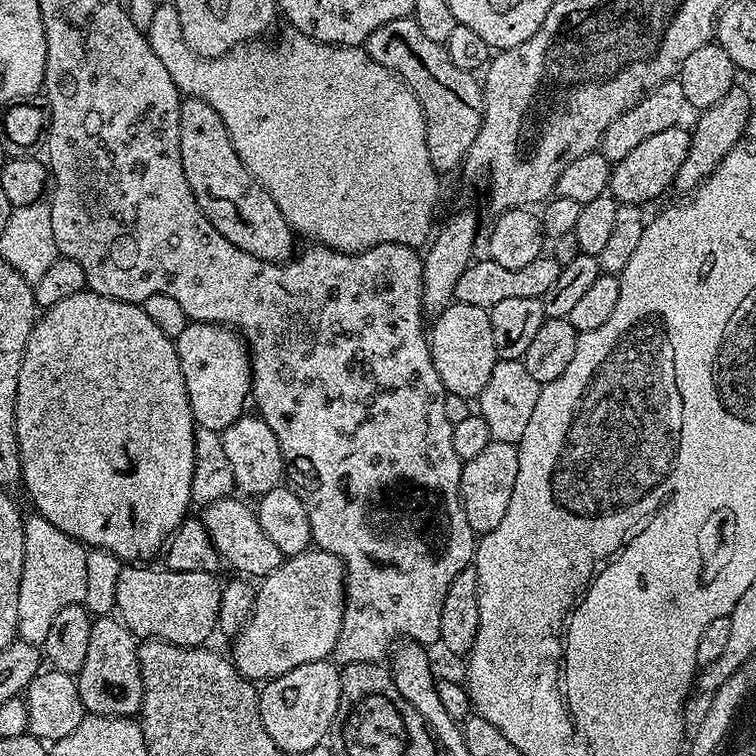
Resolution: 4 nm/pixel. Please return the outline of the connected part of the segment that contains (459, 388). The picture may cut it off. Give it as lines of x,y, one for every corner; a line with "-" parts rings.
453,302
442,315
431,321
430,347
434,370
438,370
438,378
442,378
442,386
449,396
479,397
490,380
498,357
488,313
487,308

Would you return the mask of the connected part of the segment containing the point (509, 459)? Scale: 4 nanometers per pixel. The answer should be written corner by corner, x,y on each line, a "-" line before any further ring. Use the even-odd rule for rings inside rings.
492,439
486,446
486,450
482,450
482,454
463,461
460,497
466,522
470,522
473,532
483,534
494,530
494,526
498,526
498,522
506,518
506,510
510,506
510,494
514,494
514,482
518,479
519,453
517,445

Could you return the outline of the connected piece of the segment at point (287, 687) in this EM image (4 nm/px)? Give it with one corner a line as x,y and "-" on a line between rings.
331,659
306,662
267,681
259,694
260,717
262,726
266,726
266,734
274,738
281,753
302,754
321,747
325,743
324,735
333,731
340,701
340,668

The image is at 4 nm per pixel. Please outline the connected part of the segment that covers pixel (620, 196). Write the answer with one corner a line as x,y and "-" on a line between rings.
684,126
667,128
659,134
652,135
651,138
646,138
646,142
634,146
634,150
626,154
626,158
612,164
608,192
615,198
617,204
648,206
651,200
658,199
664,191
672,188
678,169
688,157
691,141
689,129

